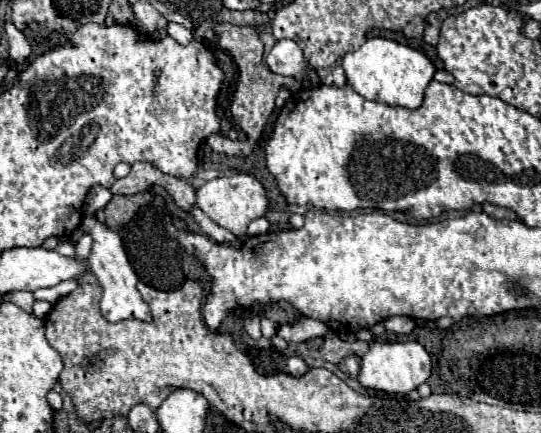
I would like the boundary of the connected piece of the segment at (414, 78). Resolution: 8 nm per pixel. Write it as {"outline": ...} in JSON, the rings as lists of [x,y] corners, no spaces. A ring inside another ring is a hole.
{"outline":[[[385,37],[367,39],[357,51],[347,53],[341,65],[345,69],[347,81],[359,95],[371,101],[401,105],[407,109],[417,109],[423,103],[425,89],[435,75],[435,65],[429,61],[425,53]]]}

